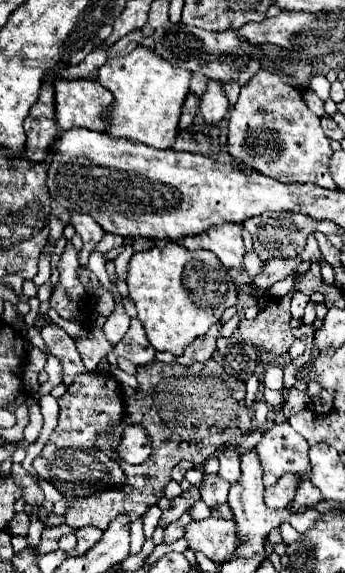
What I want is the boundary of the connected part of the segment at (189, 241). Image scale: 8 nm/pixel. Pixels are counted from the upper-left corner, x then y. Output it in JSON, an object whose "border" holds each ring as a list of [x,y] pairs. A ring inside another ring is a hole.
{"border":[[[228,222],[224,226],[212,226],[198,236],[184,238],[182,244],[188,250],[204,248],[204,250],[214,252],[226,268],[234,268],[234,270],[242,268],[242,256],[244,256],[242,224]]]}

